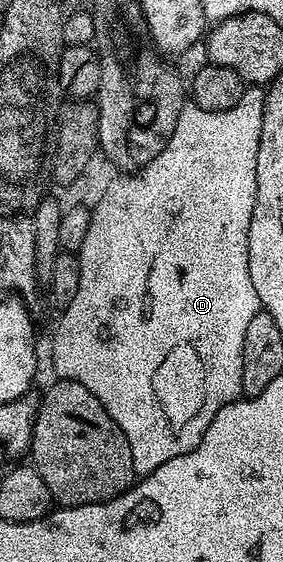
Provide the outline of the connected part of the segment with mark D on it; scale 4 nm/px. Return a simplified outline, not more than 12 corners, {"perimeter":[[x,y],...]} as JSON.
{"perimeter":[[266,92],[107,186],[53,375],[139,477],[243,395]]}

